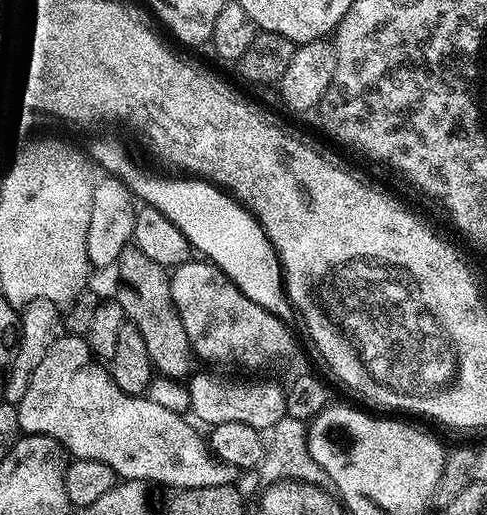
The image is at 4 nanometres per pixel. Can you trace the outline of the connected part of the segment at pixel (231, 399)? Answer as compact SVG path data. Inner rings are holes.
M199 373L189 378L186 394L190 399L189 410L198 420L206 423L205 426L239 422L265 432L285 418L285 390L281 386L270 381L254 381L228 387L227 381L216 375Z

